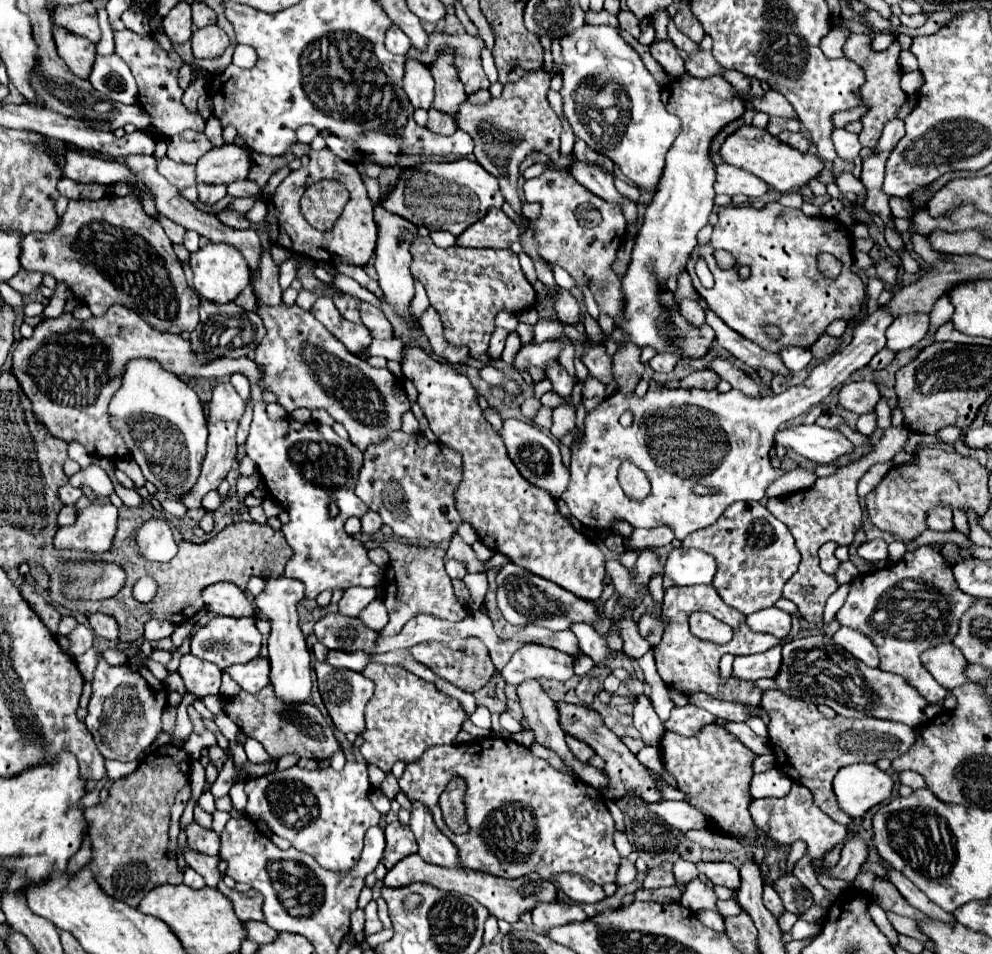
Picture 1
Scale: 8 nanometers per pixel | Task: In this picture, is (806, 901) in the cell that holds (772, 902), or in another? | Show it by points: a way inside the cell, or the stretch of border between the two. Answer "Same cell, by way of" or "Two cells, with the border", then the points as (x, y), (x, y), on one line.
Two cells, with the border (770, 882), (772, 888), (780, 895), (785, 910)

